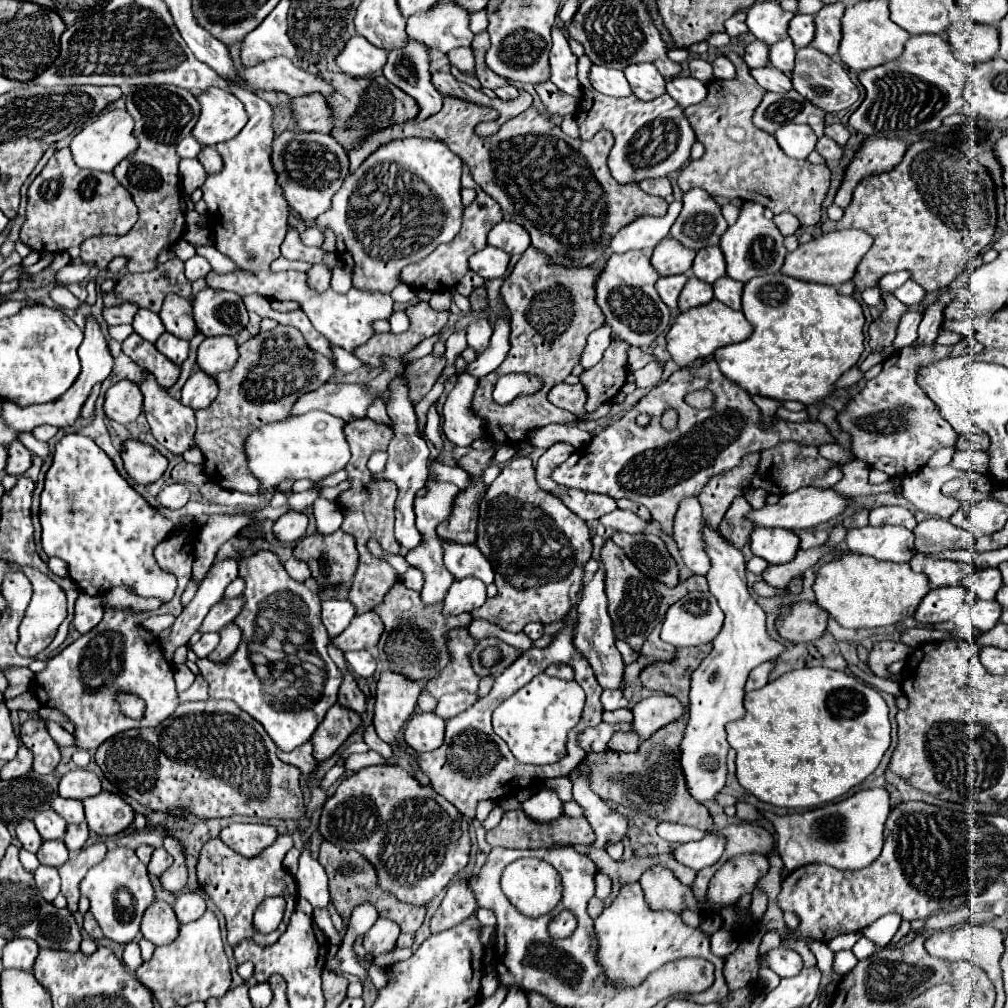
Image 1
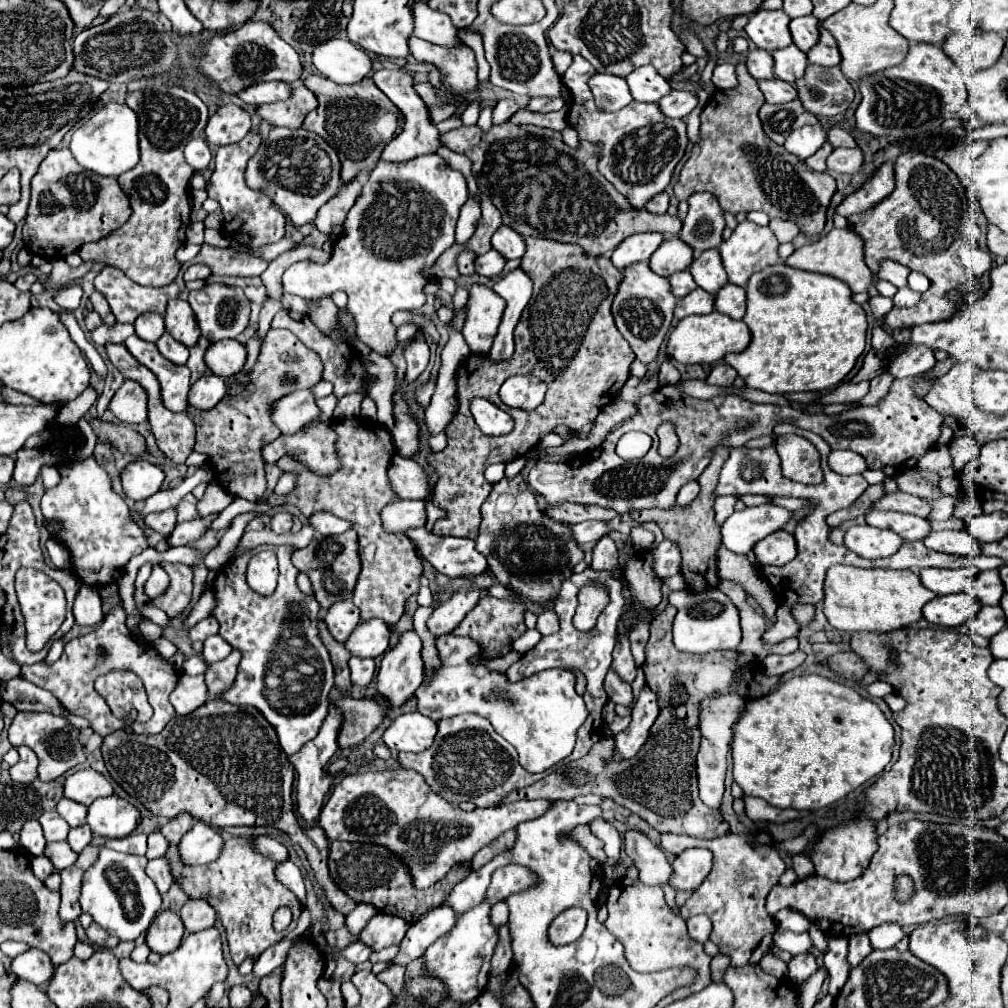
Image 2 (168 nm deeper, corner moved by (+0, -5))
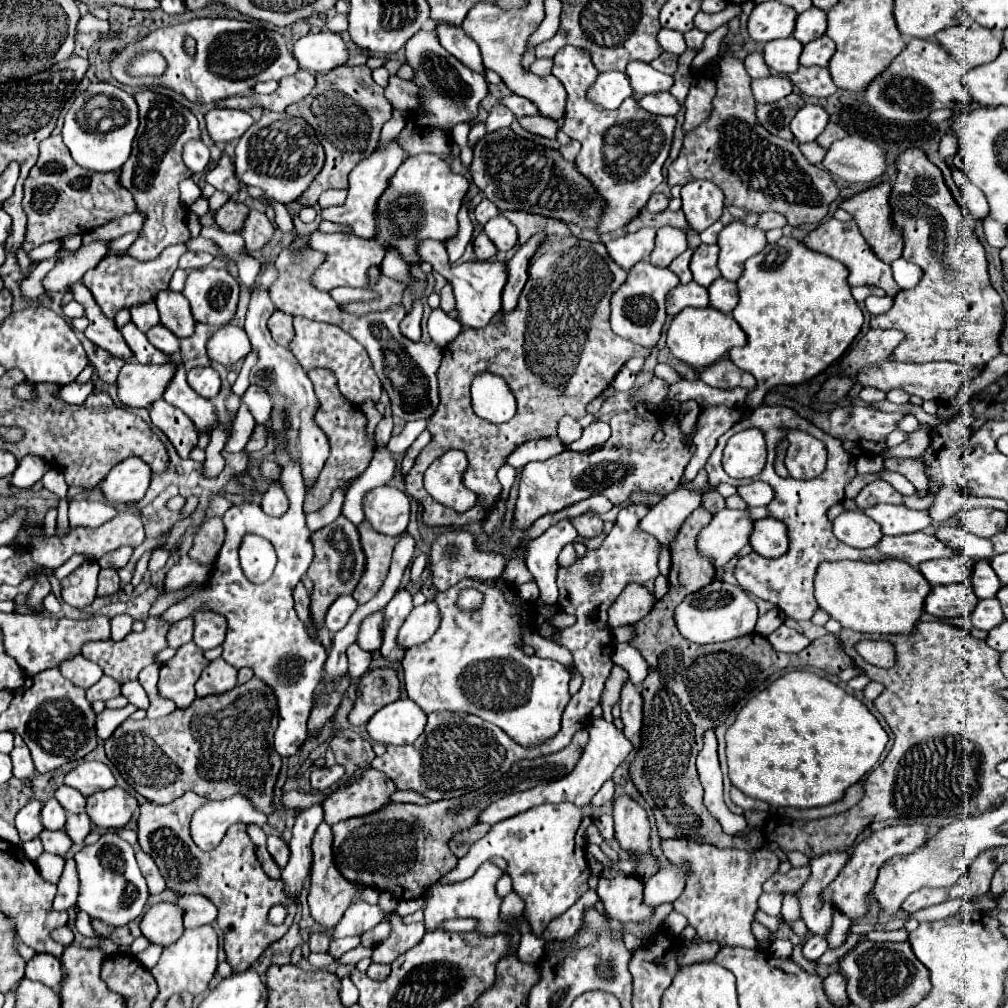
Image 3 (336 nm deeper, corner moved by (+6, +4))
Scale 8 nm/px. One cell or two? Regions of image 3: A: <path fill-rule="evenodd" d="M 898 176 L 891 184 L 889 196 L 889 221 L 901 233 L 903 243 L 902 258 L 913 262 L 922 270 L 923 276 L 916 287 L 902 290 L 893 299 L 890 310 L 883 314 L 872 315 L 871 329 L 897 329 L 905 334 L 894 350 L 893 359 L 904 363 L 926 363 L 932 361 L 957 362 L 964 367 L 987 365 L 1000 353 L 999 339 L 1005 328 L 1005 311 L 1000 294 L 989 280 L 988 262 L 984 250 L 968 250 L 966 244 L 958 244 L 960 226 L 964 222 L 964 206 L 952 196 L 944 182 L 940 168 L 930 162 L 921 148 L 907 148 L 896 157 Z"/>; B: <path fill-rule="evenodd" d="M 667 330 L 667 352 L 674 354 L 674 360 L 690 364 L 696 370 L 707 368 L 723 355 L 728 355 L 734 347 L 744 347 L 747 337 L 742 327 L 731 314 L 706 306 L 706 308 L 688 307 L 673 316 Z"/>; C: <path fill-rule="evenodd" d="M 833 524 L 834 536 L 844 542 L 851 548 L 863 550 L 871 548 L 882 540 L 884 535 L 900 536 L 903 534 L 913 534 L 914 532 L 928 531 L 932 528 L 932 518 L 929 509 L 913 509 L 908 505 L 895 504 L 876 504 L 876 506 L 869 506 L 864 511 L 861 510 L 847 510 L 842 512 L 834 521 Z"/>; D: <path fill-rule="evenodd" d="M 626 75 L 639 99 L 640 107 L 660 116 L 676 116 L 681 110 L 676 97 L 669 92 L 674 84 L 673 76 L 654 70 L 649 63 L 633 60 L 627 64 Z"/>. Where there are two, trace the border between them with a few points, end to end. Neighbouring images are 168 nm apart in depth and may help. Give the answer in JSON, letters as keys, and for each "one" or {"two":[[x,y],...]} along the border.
{"A":"one","B":"one","C":{"two":[[863,513],[871,517],[880,526],[884,534]]},"D":{"two":[[668,91],[647,93],[638,98]]}}

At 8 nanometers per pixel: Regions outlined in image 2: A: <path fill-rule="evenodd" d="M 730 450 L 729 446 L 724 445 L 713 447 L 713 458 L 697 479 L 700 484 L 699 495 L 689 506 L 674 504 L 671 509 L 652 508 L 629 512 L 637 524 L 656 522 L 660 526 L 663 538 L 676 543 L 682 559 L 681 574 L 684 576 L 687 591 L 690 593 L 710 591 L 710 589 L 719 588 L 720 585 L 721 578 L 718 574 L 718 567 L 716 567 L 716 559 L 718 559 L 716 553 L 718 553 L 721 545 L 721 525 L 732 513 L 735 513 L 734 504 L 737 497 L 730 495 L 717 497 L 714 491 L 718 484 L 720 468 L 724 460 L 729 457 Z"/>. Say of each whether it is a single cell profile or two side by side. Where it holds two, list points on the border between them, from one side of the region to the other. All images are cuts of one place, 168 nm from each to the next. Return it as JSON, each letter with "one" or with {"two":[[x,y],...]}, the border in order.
{"A":{"two":[[716,496],[712,506],[714,520],[720,527]]}}

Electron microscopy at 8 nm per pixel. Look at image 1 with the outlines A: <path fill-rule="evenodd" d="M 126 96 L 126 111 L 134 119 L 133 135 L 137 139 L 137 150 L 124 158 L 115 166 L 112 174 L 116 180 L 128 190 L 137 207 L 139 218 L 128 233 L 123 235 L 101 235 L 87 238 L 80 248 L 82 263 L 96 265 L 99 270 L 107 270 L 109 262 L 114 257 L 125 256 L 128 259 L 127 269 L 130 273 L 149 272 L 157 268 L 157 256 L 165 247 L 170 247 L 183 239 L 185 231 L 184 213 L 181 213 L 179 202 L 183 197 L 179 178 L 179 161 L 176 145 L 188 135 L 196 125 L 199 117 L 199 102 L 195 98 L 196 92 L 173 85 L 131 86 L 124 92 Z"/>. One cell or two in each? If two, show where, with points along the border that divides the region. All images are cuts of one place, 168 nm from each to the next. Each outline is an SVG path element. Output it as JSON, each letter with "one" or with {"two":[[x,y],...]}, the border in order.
{"A":"one"}

